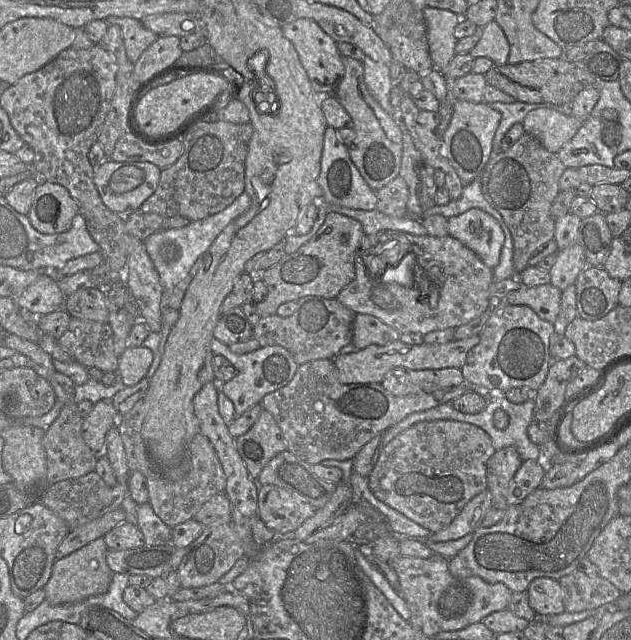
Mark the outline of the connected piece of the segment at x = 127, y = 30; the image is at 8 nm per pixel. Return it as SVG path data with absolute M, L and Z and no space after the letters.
M108 17L104 20L109 25L117 25L122 32L126 56L133 64L140 55L159 37L145 28L141 21L129 17Z

